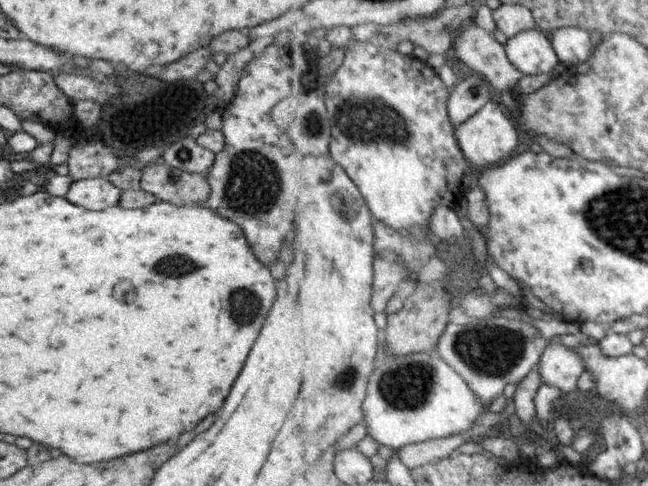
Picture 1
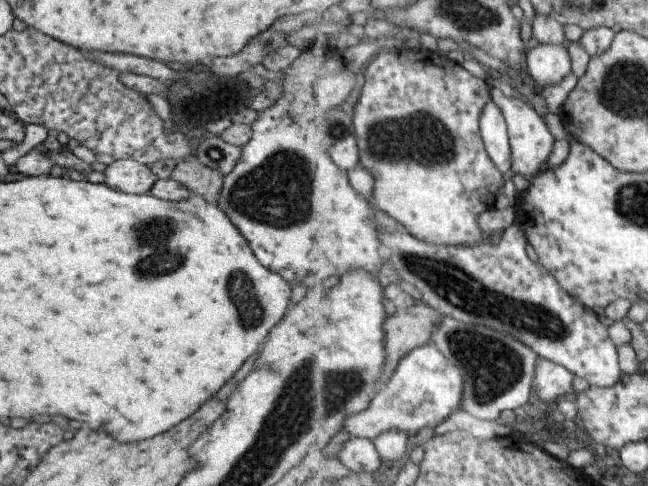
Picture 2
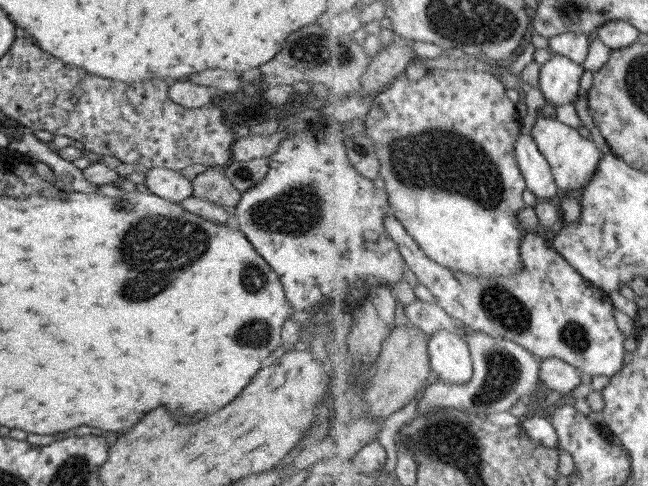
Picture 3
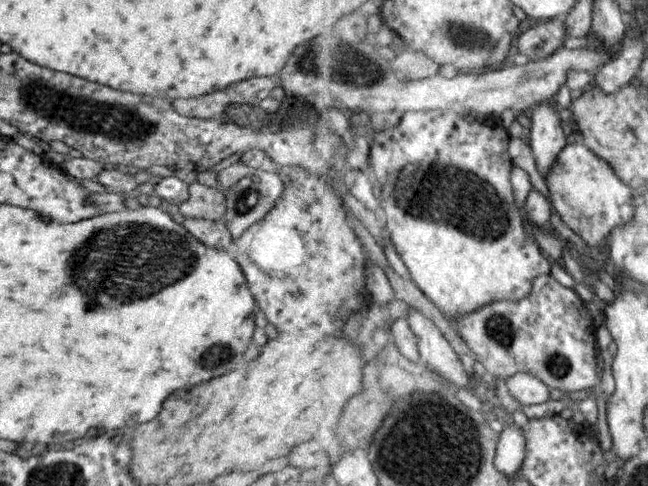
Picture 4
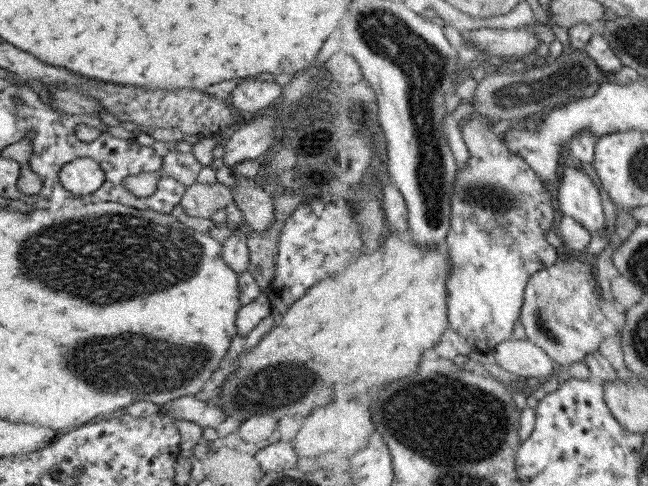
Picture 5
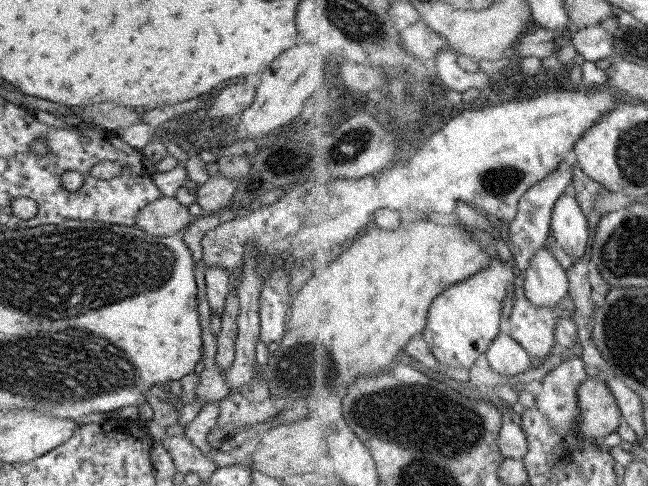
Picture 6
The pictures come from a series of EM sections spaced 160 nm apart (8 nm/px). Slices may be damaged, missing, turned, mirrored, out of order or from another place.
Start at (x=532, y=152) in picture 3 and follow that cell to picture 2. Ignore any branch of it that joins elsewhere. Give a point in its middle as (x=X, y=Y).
(x=495, y=131)

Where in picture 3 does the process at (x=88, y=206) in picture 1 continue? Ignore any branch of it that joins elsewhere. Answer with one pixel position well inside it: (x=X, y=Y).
(x=171, y=185)

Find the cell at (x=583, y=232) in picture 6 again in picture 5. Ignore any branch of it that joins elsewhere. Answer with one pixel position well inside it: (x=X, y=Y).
(x=579, y=196)

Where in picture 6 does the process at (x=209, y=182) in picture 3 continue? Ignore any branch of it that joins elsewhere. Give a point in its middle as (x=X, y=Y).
(x=166, y=217)

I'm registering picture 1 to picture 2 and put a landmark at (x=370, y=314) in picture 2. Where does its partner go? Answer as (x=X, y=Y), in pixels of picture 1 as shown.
(x=354, y=322)

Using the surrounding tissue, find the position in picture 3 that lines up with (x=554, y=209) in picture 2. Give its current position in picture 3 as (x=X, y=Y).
(x=570, y=209)

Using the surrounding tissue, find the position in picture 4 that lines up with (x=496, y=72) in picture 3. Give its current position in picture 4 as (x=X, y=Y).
(x=487, y=88)

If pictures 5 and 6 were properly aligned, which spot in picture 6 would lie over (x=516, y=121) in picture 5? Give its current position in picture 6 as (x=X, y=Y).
(x=492, y=121)

